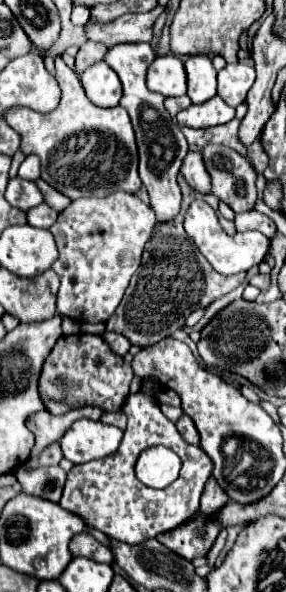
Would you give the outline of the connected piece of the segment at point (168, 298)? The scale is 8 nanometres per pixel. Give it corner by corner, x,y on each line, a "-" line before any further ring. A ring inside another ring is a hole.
178,176
178,184
182,188
182,210
174,222
156,224
154,234
150,242
146,244
146,250
142,254
142,264
136,270
134,278
130,280
130,286
114,312
114,316
106,322
108,332
120,332
130,340
134,346
152,346
154,342
172,336
176,330
184,328
186,318
202,308
214,302
216,298
222,298
224,294
238,288
238,284
244,280
244,272
234,276
224,276
216,272
210,262
194,250
192,240
188,238
182,222
186,216
186,210
192,200
202,198
206,200
214,210
218,210
218,198
214,194
200,194
192,190
182,176

